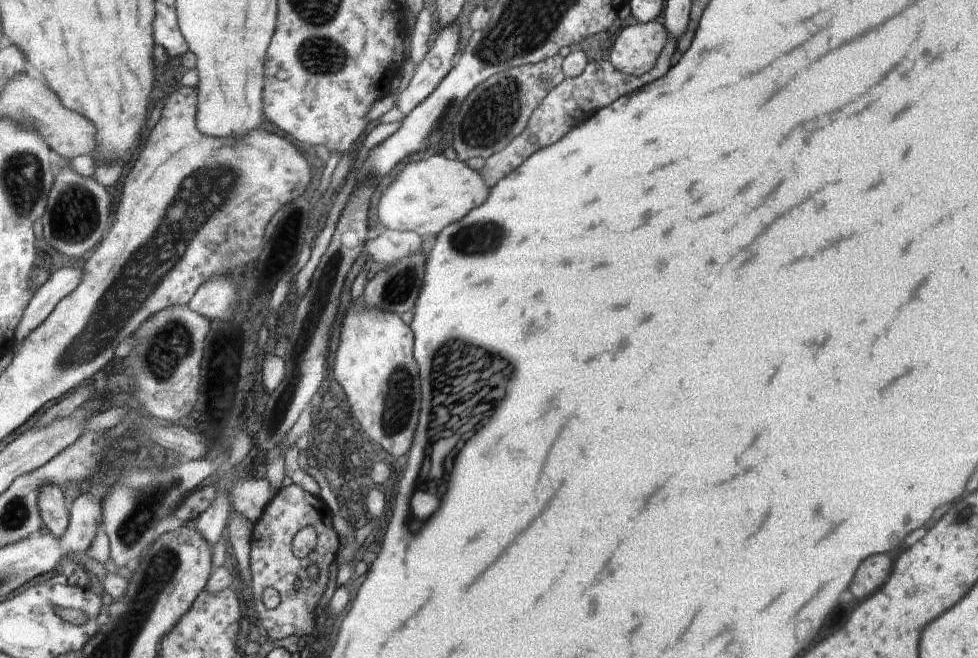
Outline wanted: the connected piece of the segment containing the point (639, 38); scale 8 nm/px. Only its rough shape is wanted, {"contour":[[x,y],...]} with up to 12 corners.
{"contour":[[657,21],[624,28],[610,46],[617,71],[640,76],[667,41]]}

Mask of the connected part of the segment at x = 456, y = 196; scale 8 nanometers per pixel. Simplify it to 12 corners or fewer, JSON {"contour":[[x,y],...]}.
{"contour":[[458,158],[408,163],[378,204],[387,229],[438,235],[488,198]]}

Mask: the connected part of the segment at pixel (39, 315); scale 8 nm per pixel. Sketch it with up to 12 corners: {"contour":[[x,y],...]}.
{"contour":[[83,263],[56,270],[32,295],[16,327],[22,342],[74,290]]}

